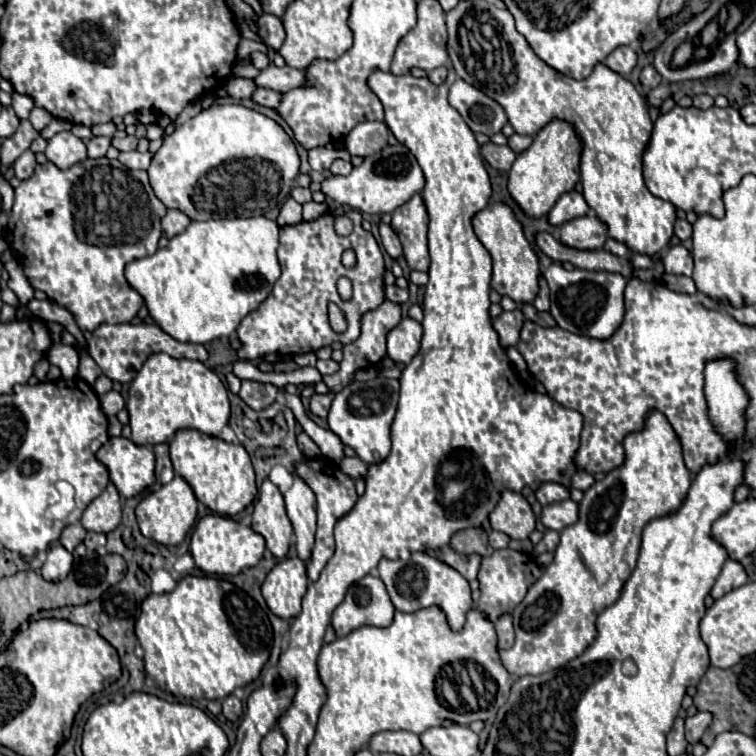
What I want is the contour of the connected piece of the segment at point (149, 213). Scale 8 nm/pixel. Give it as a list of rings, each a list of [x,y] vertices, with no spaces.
[[[86,159],[66,171],[46,163],[38,165],[34,175],[16,187],[16,199],[8,219],[10,245],[18,251],[18,259],[32,287],[68,309],[82,331],[94,331],[102,323],[116,325],[132,321],[144,305],[142,295],[128,285],[124,267],[134,259],[154,255],[162,235],[160,221],[166,211],[148,183],[148,173],[128,169],[116,159]]]

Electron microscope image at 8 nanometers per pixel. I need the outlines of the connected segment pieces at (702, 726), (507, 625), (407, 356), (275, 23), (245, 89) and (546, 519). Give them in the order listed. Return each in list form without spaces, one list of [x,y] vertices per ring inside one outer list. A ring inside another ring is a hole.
[[[698,711],[696,715],[686,717],[686,741],[698,743],[702,733],[710,725],[710,721],[712,721],[712,713],[708,713],[708,711]]]
[[[504,613],[496,619],[496,631],[498,631],[498,645],[500,649],[508,649],[514,643],[514,629],[512,629],[512,615]]]
[[[404,317],[386,335],[388,357],[394,363],[408,365],[412,361],[412,357],[416,355],[416,351],[420,349],[420,339],[422,339],[422,325],[410,317]]]
[[[262,13],[262,15],[256,15],[256,25],[258,25],[258,35],[264,41],[264,45],[278,51],[286,37],[282,21],[276,15]]]
[[[230,77],[224,85],[228,97],[232,99],[250,99],[252,91],[256,87],[252,87],[252,79],[240,79],[240,77]]]
[[[566,499],[552,505],[544,505],[540,521],[548,529],[562,531],[564,527],[576,523],[576,515],[578,515],[578,503],[574,503],[572,499]]]

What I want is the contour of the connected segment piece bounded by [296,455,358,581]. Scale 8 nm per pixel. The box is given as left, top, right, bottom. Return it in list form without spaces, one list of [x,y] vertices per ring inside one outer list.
[[[320,455],[320,457],[314,457],[314,459],[308,459],[308,457],[302,457],[298,463],[296,463],[296,475],[304,479],[304,483],[314,491],[316,495],[316,513],[318,513],[318,531],[316,531],[316,545],[314,545],[314,551],[312,551],[312,559],[308,561],[306,569],[308,569],[308,577],[310,581],[316,581],[320,571],[324,569],[324,565],[328,563],[328,559],[332,557],[334,553],[334,535],[332,535],[332,529],[334,529],[334,523],[346,515],[356,499],[358,499],[358,493],[354,489],[354,481],[352,477],[348,477],[344,471],[340,471],[338,463],[334,463],[332,459]]]

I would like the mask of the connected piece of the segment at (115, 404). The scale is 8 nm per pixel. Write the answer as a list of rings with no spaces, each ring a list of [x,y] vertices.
[[[110,391],[108,395],[102,395],[102,397],[100,397],[100,403],[102,403],[104,413],[106,413],[108,417],[114,417],[114,415],[124,407],[124,399],[122,399],[122,395],[120,395],[118,391]]]

